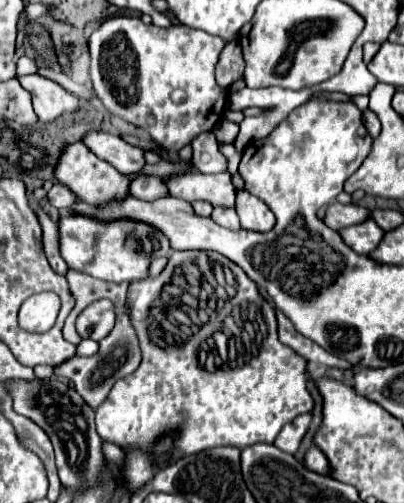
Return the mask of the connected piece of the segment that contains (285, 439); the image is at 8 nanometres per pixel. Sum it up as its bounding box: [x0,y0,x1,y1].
[273,414,311,452]

